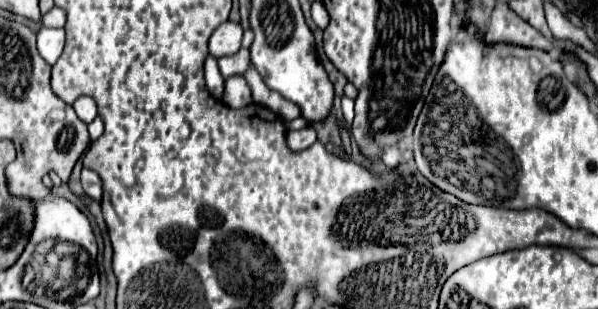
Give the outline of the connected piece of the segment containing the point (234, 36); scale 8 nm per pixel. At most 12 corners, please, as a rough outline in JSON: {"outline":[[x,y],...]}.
{"outline":[[225,21],[209,39],[215,59],[235,55],[241,47],[243,27]]}

